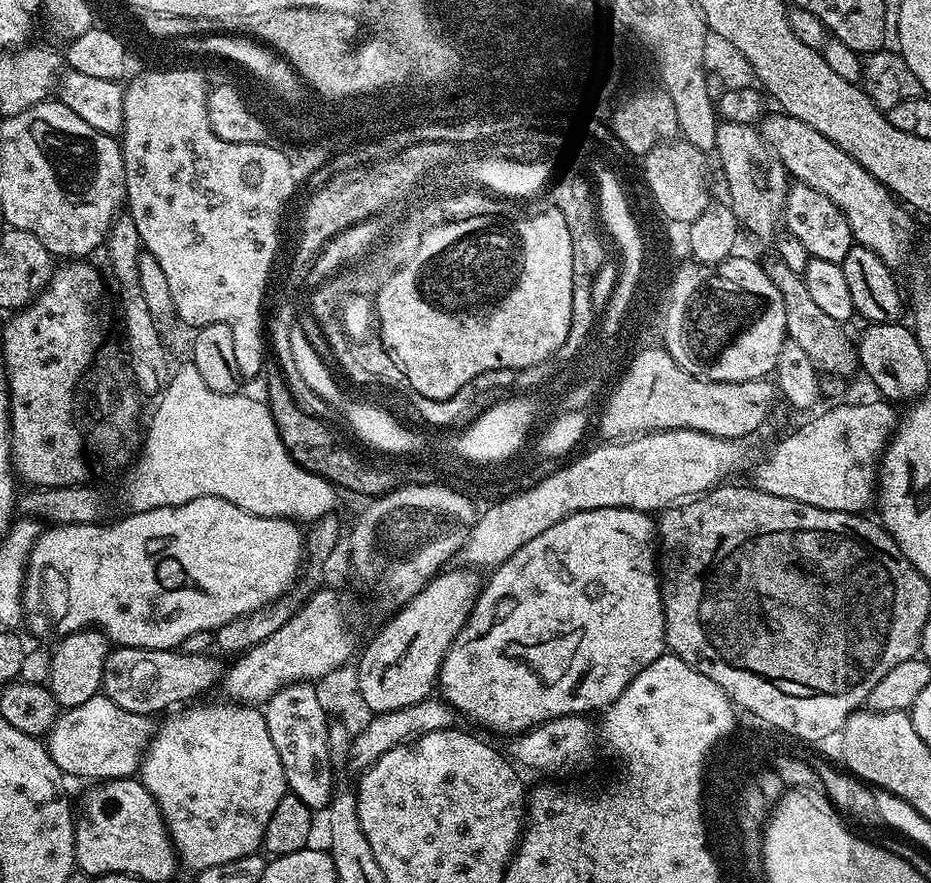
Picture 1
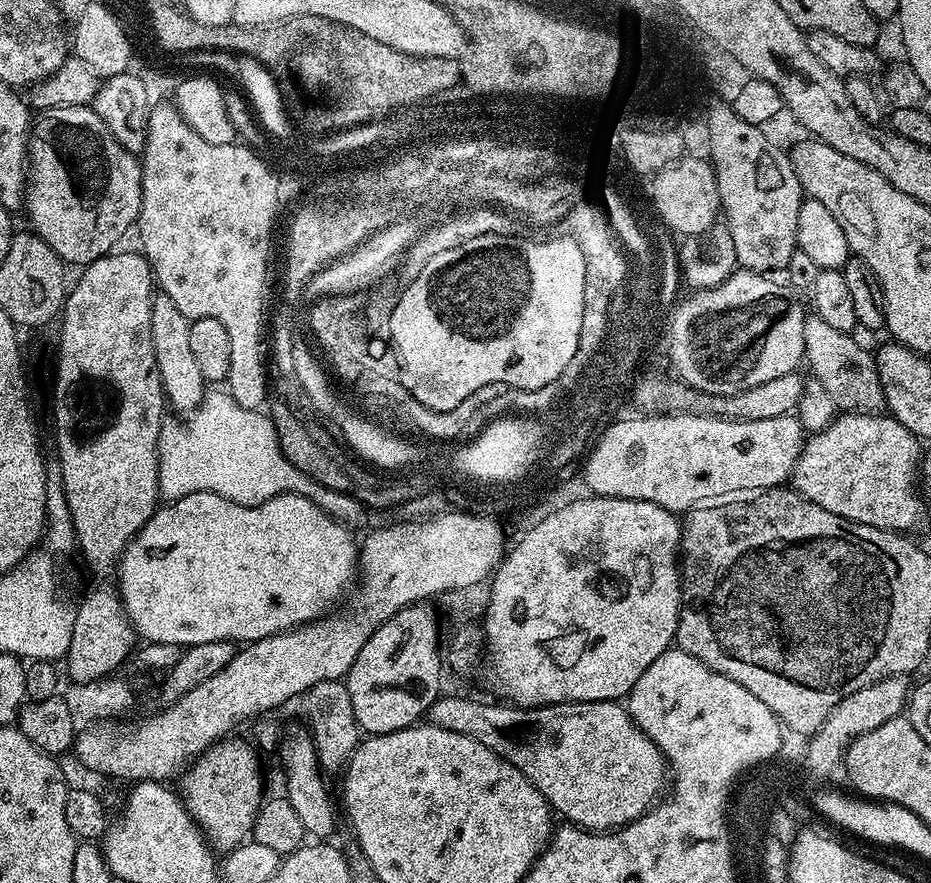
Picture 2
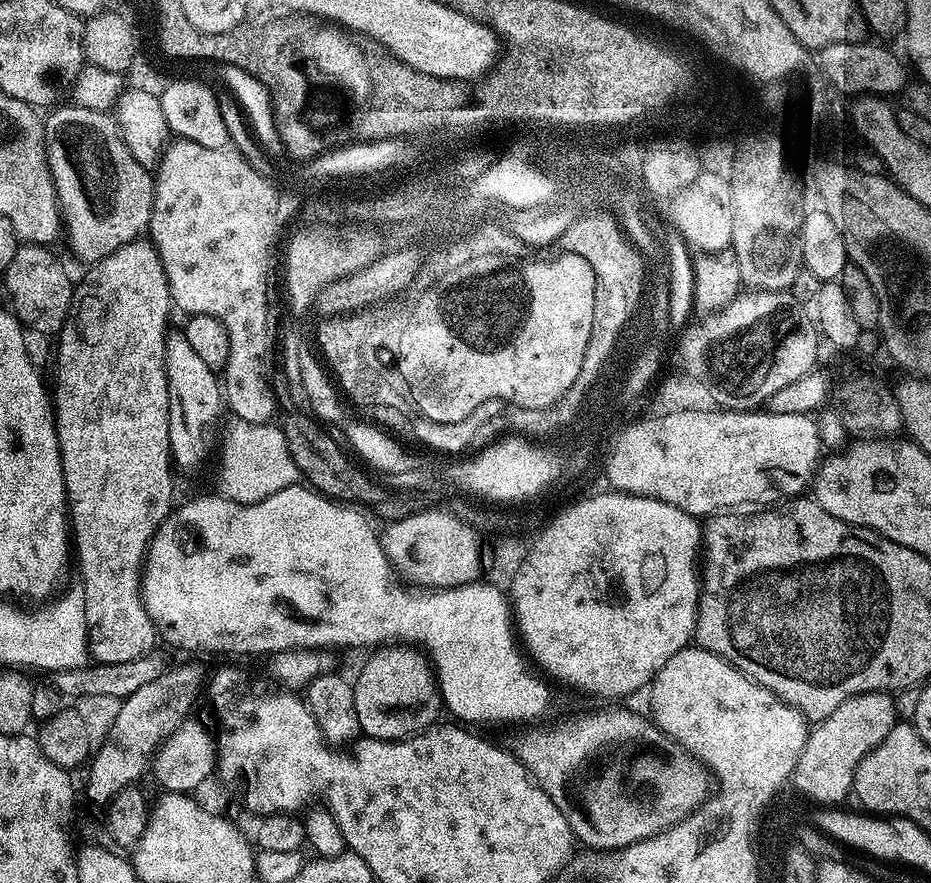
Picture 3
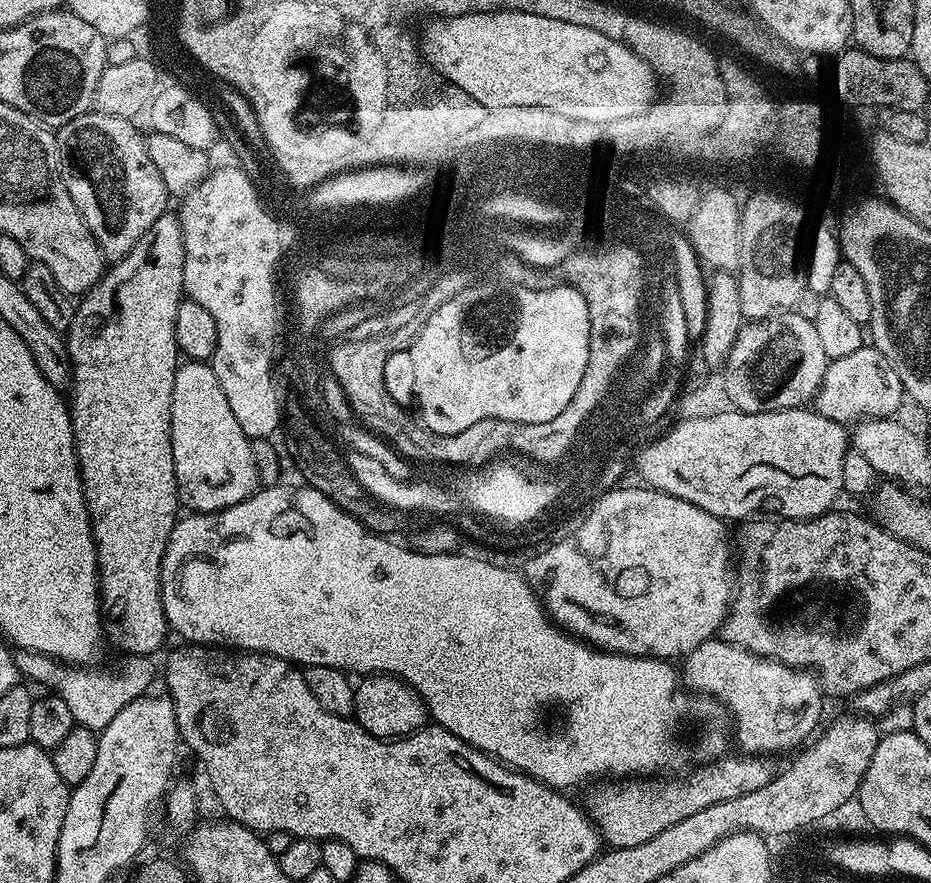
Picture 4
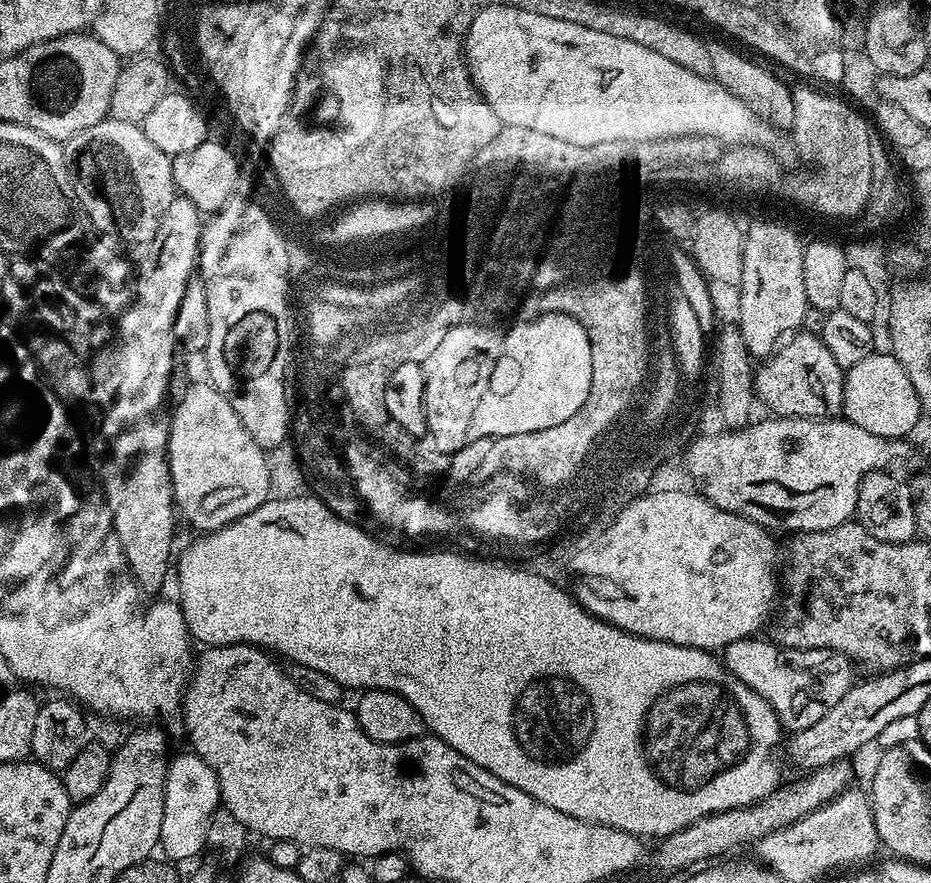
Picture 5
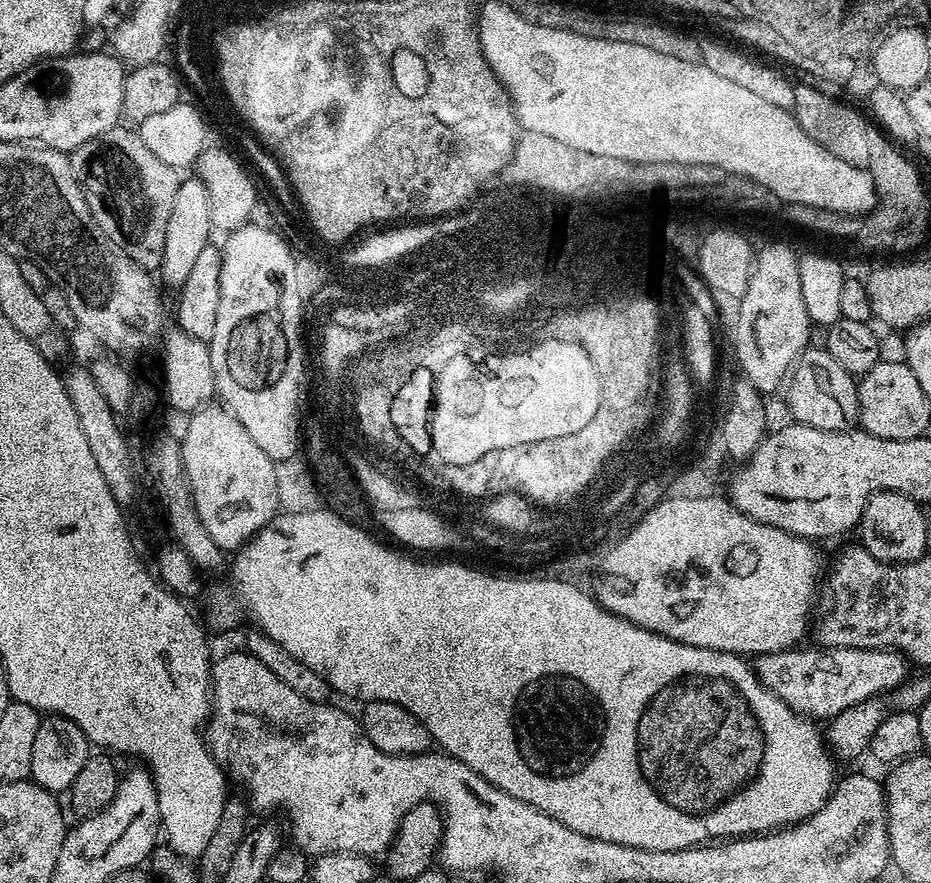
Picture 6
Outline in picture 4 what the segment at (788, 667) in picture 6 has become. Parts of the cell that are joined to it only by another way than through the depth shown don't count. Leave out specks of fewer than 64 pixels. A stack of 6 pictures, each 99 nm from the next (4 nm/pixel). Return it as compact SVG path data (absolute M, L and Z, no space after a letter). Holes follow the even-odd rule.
M722 638L702 642L702 646L694 649L683 664L683 683L693 693L713 696L715 700L723 702L734 717L735 727L736 724L740 727L741 753L776 754L772 752L784 752L787 748L799 749L817 731L816 723L824 712L825 697L822 695L819 679L811 671L787 668L786 665L779 664L777 660L755 656L753 652L748 652L745 648L727 644Z

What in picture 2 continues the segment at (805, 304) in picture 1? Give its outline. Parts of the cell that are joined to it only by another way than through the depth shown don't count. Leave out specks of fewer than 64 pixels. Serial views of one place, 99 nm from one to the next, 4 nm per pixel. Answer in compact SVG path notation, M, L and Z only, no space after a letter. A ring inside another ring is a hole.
M805 315L804 360L812 367L811 375L818 382L822 382L822 386L826 386L826 394L834 398L841 413L857 412L875 416L883 413L886 408L882 382L876 369L876 357L871 351L867 352L856 338L842 330L834 330L834 326L822 322L818 315Z

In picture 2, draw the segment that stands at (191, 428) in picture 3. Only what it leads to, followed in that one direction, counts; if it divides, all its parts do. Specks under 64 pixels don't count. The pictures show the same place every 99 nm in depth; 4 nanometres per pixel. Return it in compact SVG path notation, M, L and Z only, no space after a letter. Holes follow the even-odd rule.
M160 294L153 299L152 341L154 342L154 358L158 366L160 385L164 388L167 403L170 405L171 411L173 408L173 410L176 411L173 413L176 414L187 414L191 412L197 404L203 402L206 395L206 381L202 374L202 370L198 370L198 361L194 358L194 350L190 346L191 325L192 321L186 318L186 314L182 314L182 310L178 310L178 306L174 306L174 302L170 302L168 296Z

